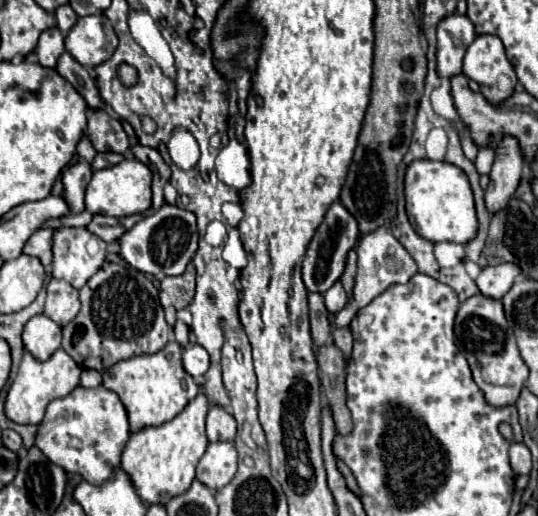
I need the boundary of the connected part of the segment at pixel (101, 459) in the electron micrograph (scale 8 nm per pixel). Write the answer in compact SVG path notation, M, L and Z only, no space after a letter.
M76 386L70 394L48 404L46 416L38 426L36 446L40 446L52 462L64 466L66 472L80 474L84 480L100 486L112 478L112 470L120 464L120 454L128 442L128 436L130 428L126 408L116 392L104 386Z

